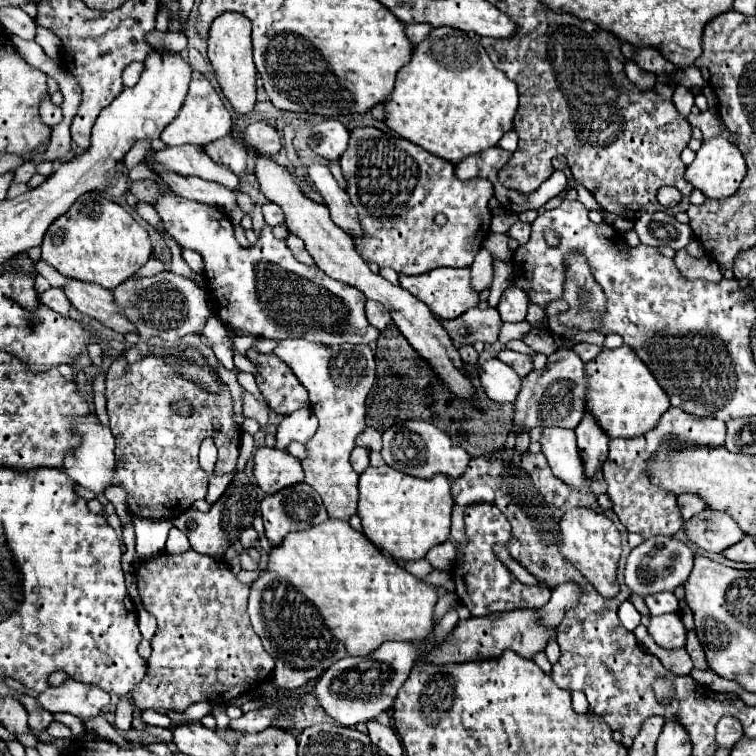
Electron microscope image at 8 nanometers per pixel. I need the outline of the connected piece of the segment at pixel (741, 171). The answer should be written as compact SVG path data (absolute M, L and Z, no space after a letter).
M711 137L703 141L695 161L685 171L685 179L709 199L725 199L727 195L733 195L739 189L745 177L745 171L747 171L745 159L741 151L733 143L729 143L725 137Z

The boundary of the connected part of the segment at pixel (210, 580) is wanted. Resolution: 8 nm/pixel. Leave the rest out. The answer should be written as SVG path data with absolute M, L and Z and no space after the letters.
M185 551L181 555L163 553L155 559L143 561L137 567L137 587L145 609L157 617L157 633L151 639L153 653L147 661L147 675L133 691L137 709L155 709L159 713L185 711L191 703L231 703L239 695L263 683L273 673L273 657L263 649L261 639L253 631L247 615L249 585L237 581L223 559Z

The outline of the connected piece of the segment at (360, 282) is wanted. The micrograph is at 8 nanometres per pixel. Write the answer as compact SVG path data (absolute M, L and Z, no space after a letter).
M257 155L255 177L257 177L261 193L271 203L275 203L283 209L285 225L289 227L289 231L305 241L305 249L315 259L315 265L321 271L325 271L329 277L333 277L341 283L347 283L351 287L357 287L359 291L365 293L367 299L383 303L385 309L391 313L391 319L397 325L397 329L403 333L403 337L409 341L409 345L433 367L433 373L445 383L445 387L451 393L459 395L459 399L471 399L473 397L473 383L469 383L469 375L465 375L465 365L459 357L459 351L453 345L447 331L441 327L439 319L431 313L431 309L423 301L413 297L409 291L405 291L403 287L393 285L387 279L383 279L381 275L373 273L367 267L365 259L357 253L353 239L349 239L349 235L345 231L341 231L331 221L329 209L323 203L317 203L317 201L305 197L305 193L295 183L295 177L287 171L287 167L277 165L275 161L271 161L263 155Z

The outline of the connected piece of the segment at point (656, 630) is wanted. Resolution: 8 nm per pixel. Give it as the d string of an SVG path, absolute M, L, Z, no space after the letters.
M679 613L651 617L651 623L649 623L647 631L655 639L655 643L663 649L681 649L681 647L685 647L687 629L685 629Z

